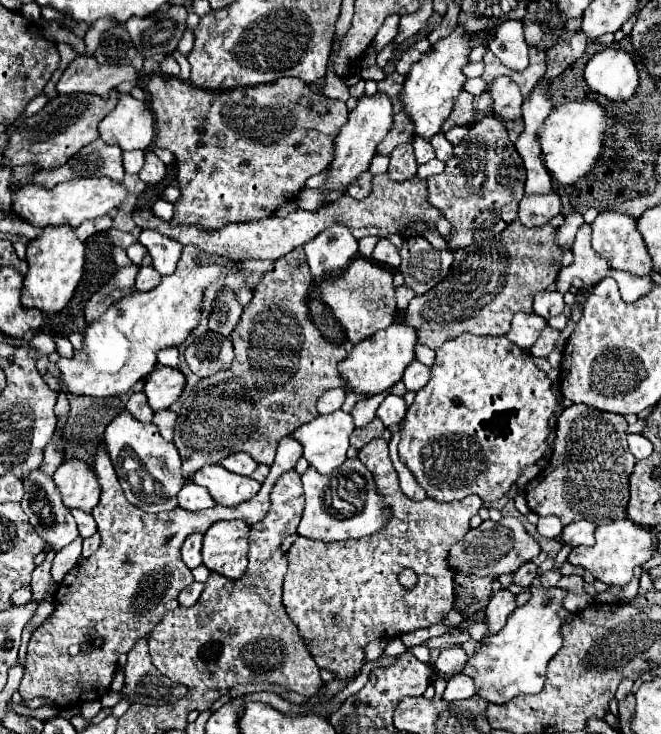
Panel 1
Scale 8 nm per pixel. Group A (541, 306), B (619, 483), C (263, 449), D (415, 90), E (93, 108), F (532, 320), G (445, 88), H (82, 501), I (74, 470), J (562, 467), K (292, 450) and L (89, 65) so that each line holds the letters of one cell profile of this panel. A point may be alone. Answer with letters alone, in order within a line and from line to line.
A
B J
C
D G
E
F
H I
K
L

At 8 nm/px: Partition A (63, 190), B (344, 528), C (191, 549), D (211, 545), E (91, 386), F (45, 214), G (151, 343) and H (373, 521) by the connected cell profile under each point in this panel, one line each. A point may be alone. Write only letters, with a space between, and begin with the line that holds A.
A F
B H
C
D
E G

